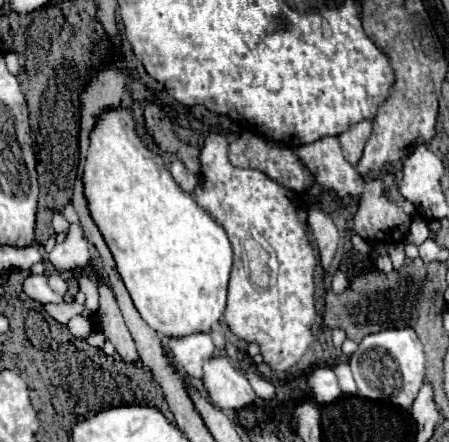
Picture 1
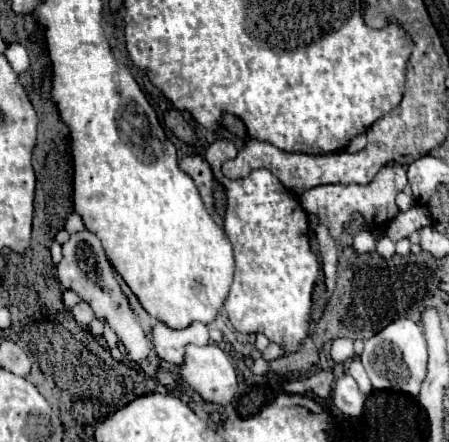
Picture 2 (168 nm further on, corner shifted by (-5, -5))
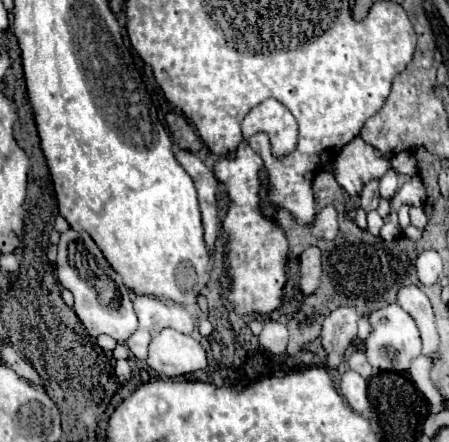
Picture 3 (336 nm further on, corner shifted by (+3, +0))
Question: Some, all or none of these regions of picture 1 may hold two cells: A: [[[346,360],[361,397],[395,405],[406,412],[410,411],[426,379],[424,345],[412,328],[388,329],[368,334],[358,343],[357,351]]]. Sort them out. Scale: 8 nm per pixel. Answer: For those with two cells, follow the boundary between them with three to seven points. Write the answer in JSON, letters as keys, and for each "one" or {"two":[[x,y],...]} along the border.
{"A":"one"}

